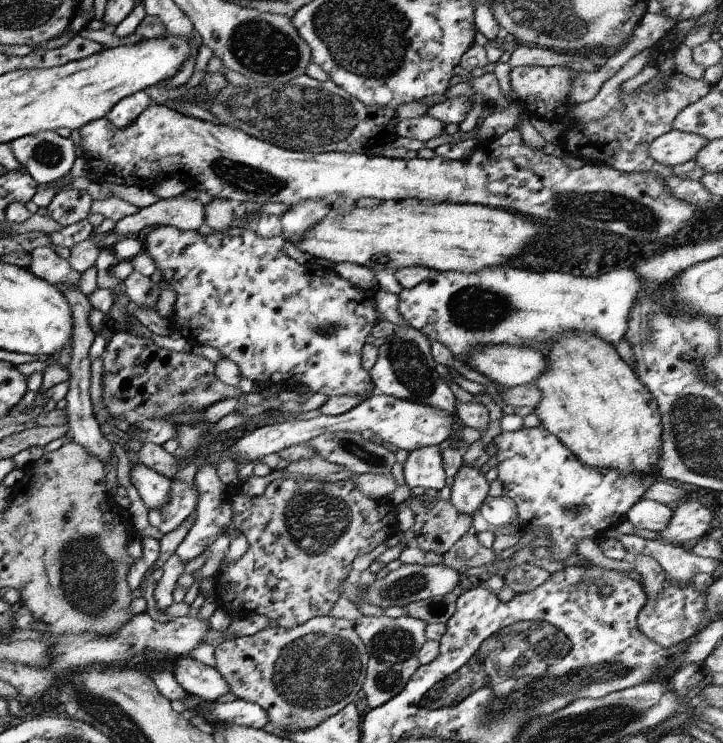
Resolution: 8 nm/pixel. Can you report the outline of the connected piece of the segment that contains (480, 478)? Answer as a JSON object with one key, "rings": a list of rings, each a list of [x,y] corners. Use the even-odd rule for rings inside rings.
{"rings":[[[464,463],[453,476],[451,486],[450,504],[465,516],[473,516],[473,512],[483,504],[488,496],[490,484],[485,480],[484,474],[473,466],[466,466]]]}

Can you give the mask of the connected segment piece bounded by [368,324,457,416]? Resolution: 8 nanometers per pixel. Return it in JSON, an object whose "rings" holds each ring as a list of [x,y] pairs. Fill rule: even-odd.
{"rings":[[[407,324],[405,327],[395,326],[393,332],[383,338],[385,341],[378,348],[378,356],[373,367],[368,371],[373,382],[372,395],[385,395],[399,400],[409,400],[415,404],[427,404],[437,410],[445,410],[451,416],[457,416],[455,398],[449,386],[439,376],[437,366],[433,362],[430,343],[419,330]]]}

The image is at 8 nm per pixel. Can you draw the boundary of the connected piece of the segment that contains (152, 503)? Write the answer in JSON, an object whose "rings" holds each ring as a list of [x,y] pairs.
{"rings":[[[133,464],[129,470],[129,482],[139,494],[147,510],[161,508],[167,504],[169,498],[169,484],[171,479],[157,474],[143,464]]]}

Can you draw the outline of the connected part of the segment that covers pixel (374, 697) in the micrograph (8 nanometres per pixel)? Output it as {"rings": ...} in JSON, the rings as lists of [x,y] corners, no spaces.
{"rings":[[[359,616],[354,620],[355,634],[361,638],[368,655],[366,664],[366,676],[362,685],[365,700],[370,709],[377,708],[394,698],[413,672],[418,668],[418,654],[423,643],[426,642],[425,622],[412,617],[399,616],[399,618],[387,618],[387,616]]]}

